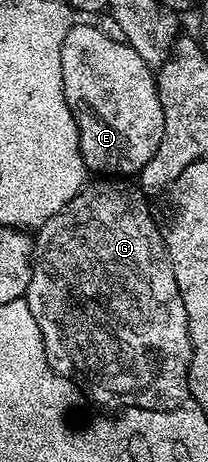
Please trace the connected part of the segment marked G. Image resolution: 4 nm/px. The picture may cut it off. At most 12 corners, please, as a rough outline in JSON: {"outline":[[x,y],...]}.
{"outline":[[142,189],[39,227],[28,311],[108,412],[189,401],[186,304]]}

